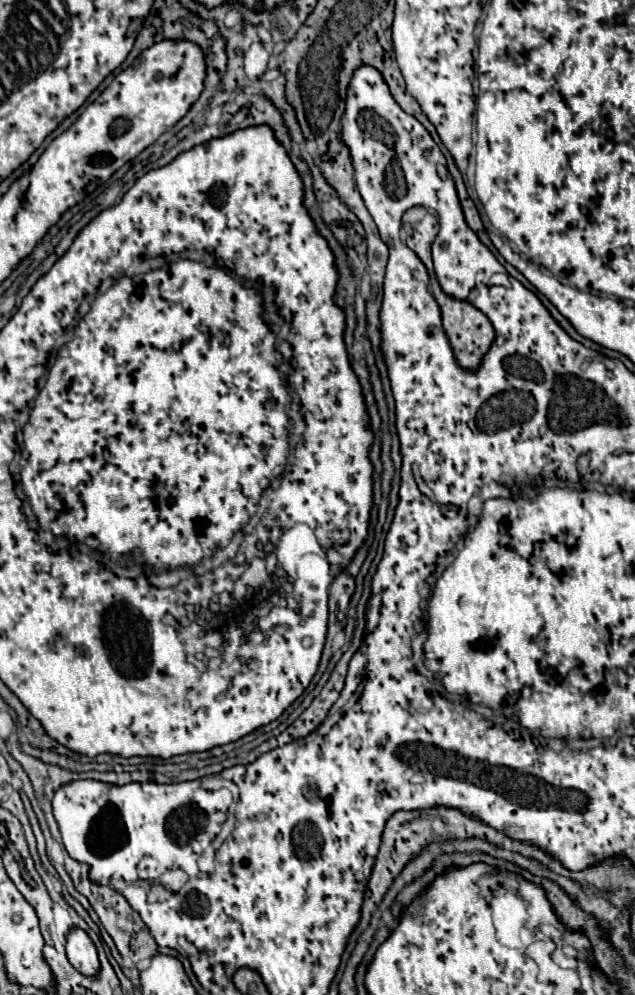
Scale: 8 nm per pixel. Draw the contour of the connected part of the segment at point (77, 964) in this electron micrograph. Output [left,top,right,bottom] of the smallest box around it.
[66,928,100,974]

